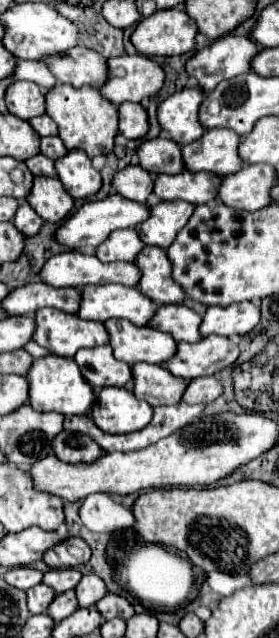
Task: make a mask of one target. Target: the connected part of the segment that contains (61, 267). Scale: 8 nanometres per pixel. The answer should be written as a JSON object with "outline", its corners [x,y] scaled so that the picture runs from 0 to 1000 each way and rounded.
{"outline":[[[222,395],[186,401],[151,426],[143,436],[201,451],[244,448],[308,448],[308,445],[444,445],[444,448],[495,448],[509,426],[480,411],[423,411],[423,414],[373,414],[344,401],[308,401],[287,395]]]}

